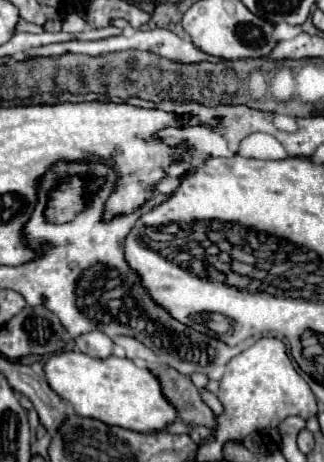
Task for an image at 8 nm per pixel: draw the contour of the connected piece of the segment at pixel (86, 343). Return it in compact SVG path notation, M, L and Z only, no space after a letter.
M91 331L91 333L83 333L75 339L75 347L81 351L81 353L87 353L91 357L97 357L97 359L107 359L113 351L113 341L101 333L101 331Z

